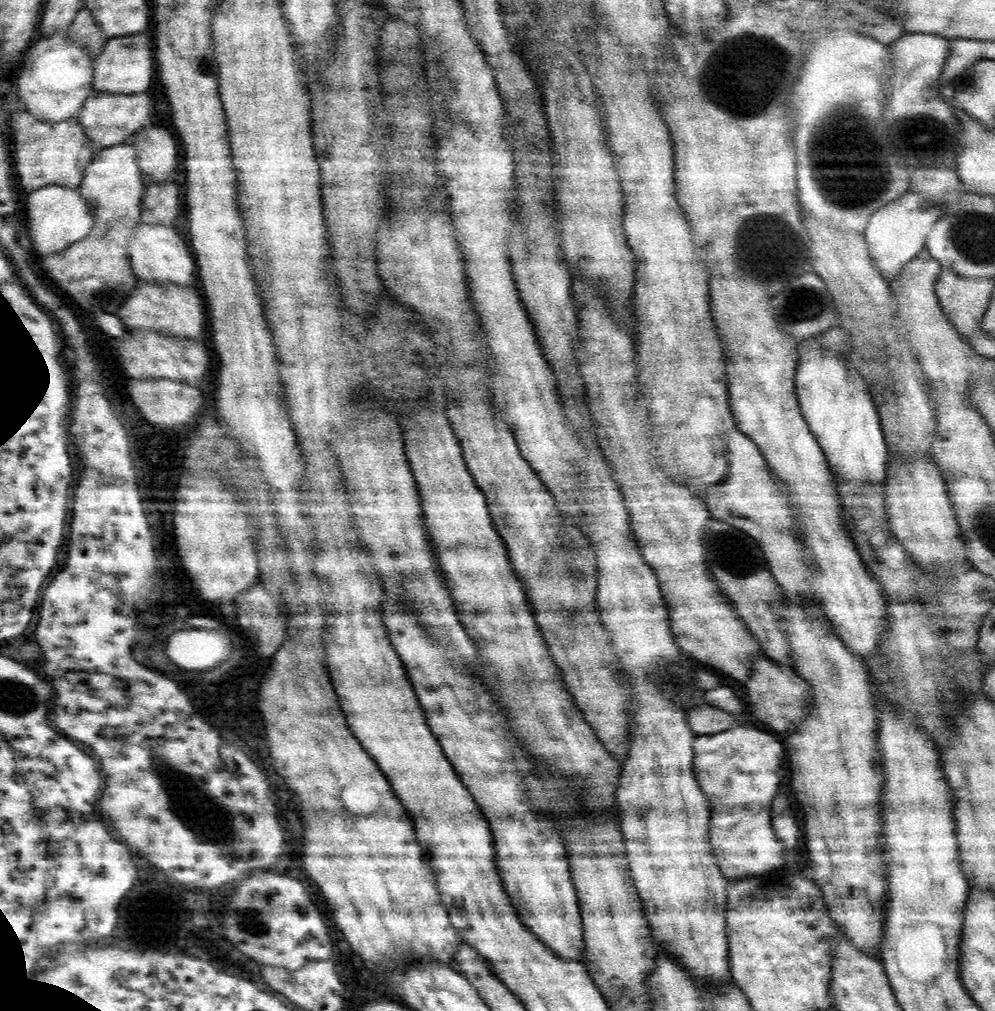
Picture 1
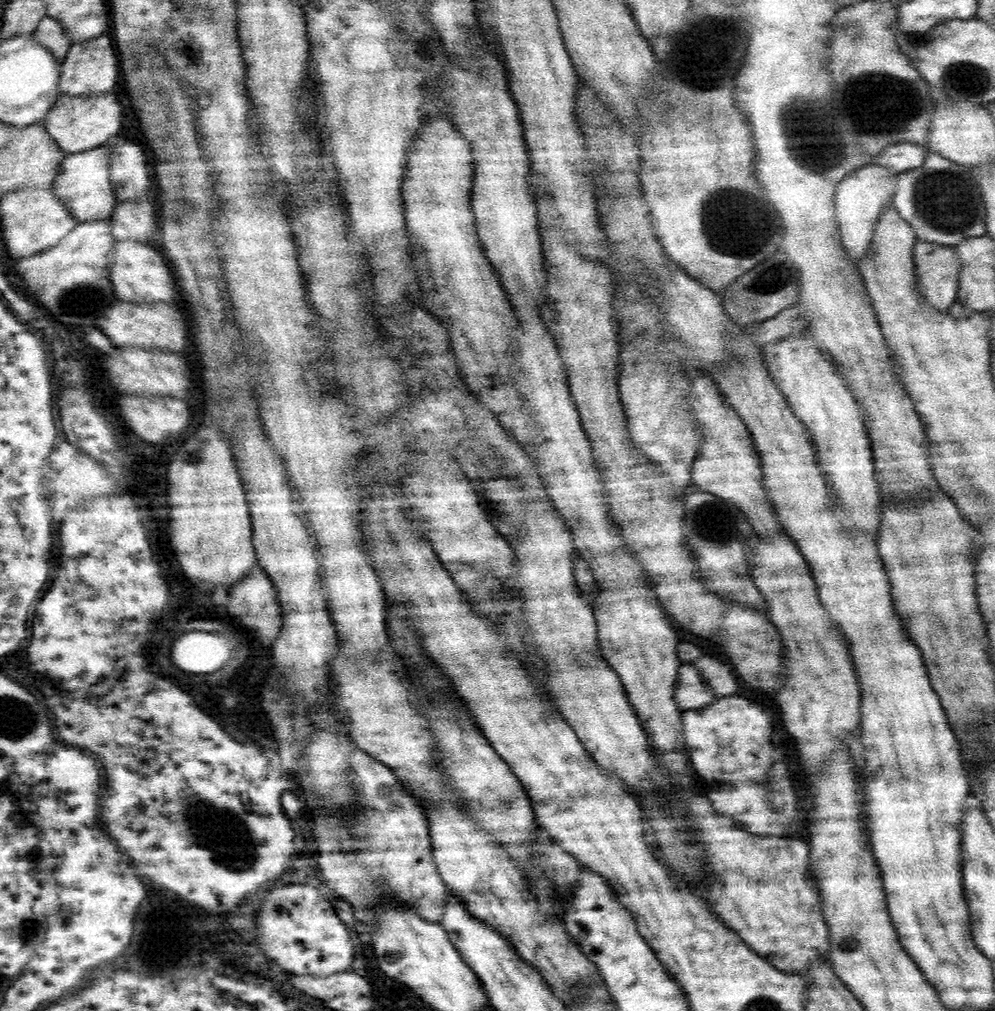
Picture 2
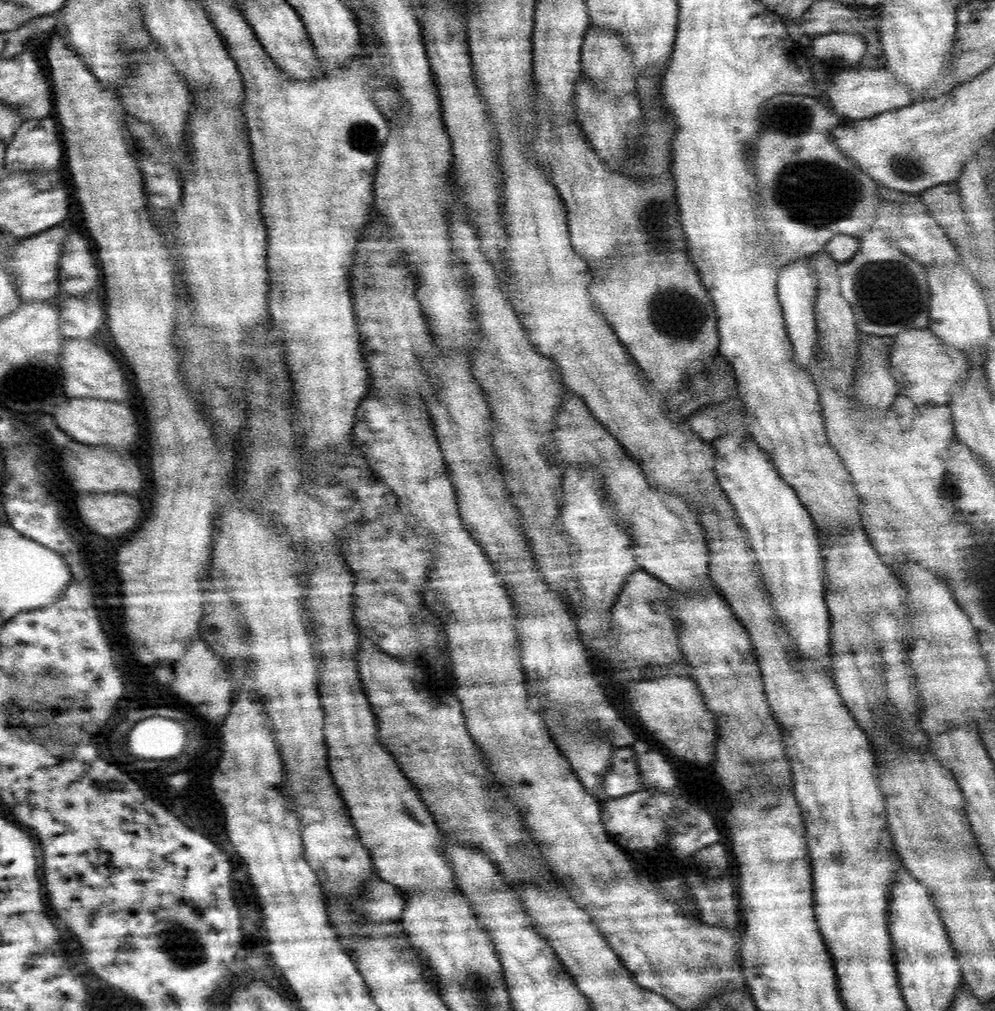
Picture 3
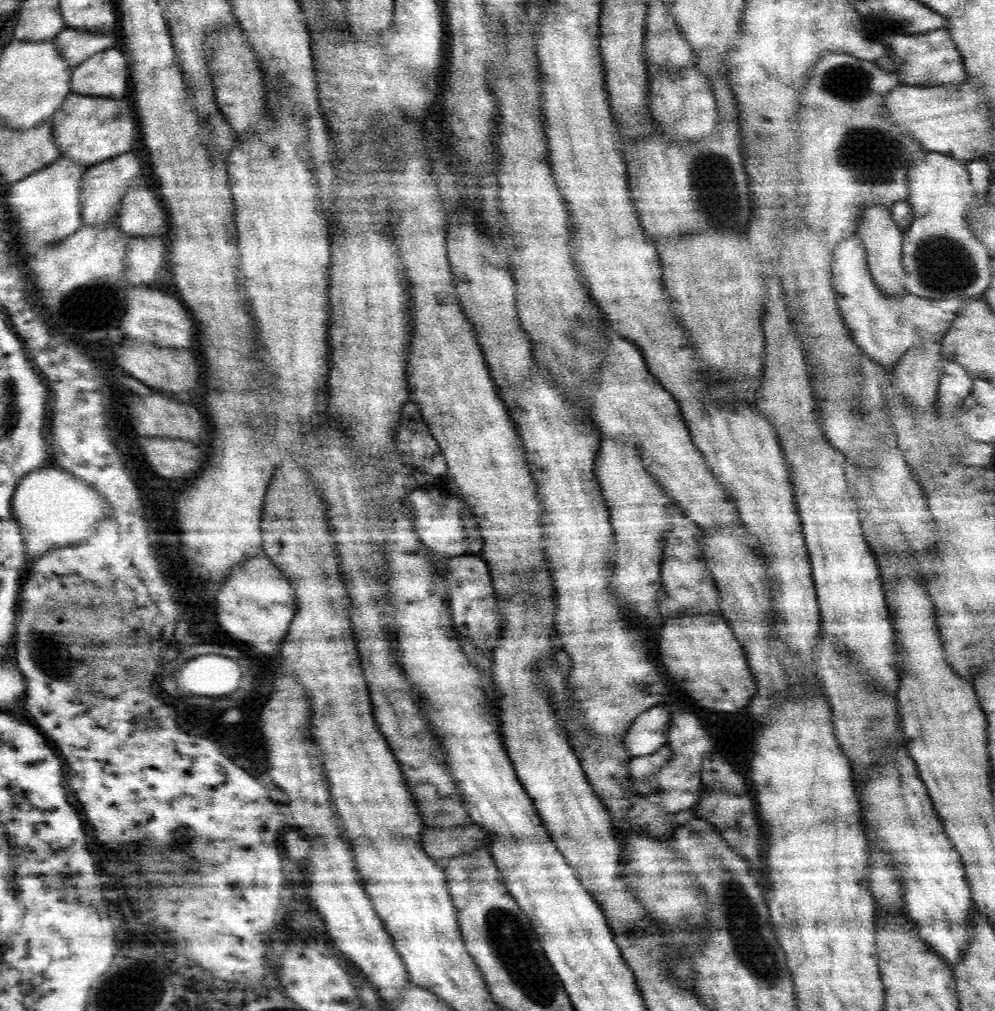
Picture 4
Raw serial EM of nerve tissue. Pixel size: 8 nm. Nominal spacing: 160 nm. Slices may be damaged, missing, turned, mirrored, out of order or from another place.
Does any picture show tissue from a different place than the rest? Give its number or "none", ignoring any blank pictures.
none

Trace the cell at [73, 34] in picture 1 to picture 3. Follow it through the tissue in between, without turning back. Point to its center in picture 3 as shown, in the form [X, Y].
[3, 121]

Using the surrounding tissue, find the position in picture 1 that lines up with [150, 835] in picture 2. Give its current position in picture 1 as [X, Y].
[147, 830]

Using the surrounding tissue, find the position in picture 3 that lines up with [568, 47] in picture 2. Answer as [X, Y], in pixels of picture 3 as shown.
[509, 133]

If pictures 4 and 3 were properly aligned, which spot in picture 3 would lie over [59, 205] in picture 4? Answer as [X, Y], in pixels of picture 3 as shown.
[2, 274]

